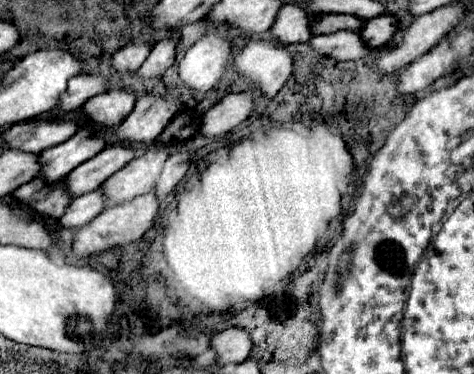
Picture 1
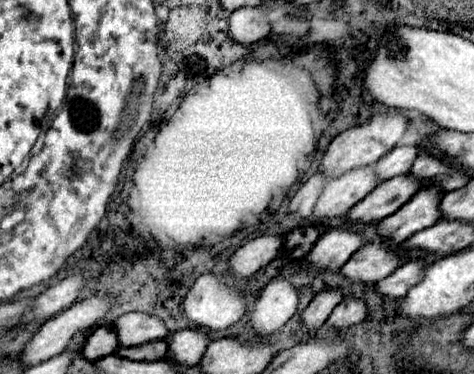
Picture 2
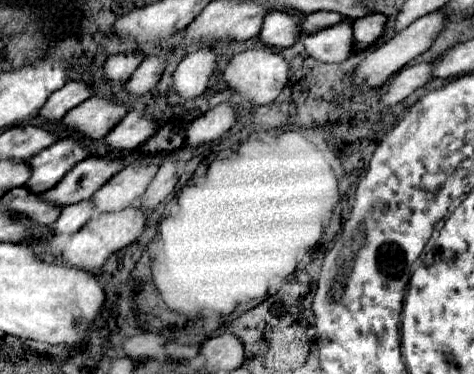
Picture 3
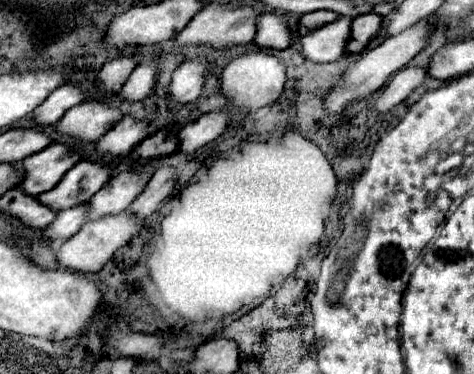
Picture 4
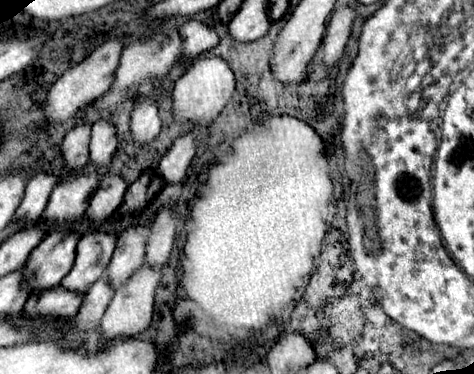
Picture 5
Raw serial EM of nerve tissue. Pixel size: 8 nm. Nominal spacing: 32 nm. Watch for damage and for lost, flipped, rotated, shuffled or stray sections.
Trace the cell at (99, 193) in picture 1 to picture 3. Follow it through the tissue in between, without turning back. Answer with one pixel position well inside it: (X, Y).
(74, 217)

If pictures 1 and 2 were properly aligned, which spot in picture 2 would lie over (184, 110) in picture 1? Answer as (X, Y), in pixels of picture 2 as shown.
(290, 264)

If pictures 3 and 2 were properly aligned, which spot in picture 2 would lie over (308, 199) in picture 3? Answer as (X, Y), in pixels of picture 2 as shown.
(166, 175)

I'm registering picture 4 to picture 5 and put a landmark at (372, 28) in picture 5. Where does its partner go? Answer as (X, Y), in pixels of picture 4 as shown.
(427, 102)

